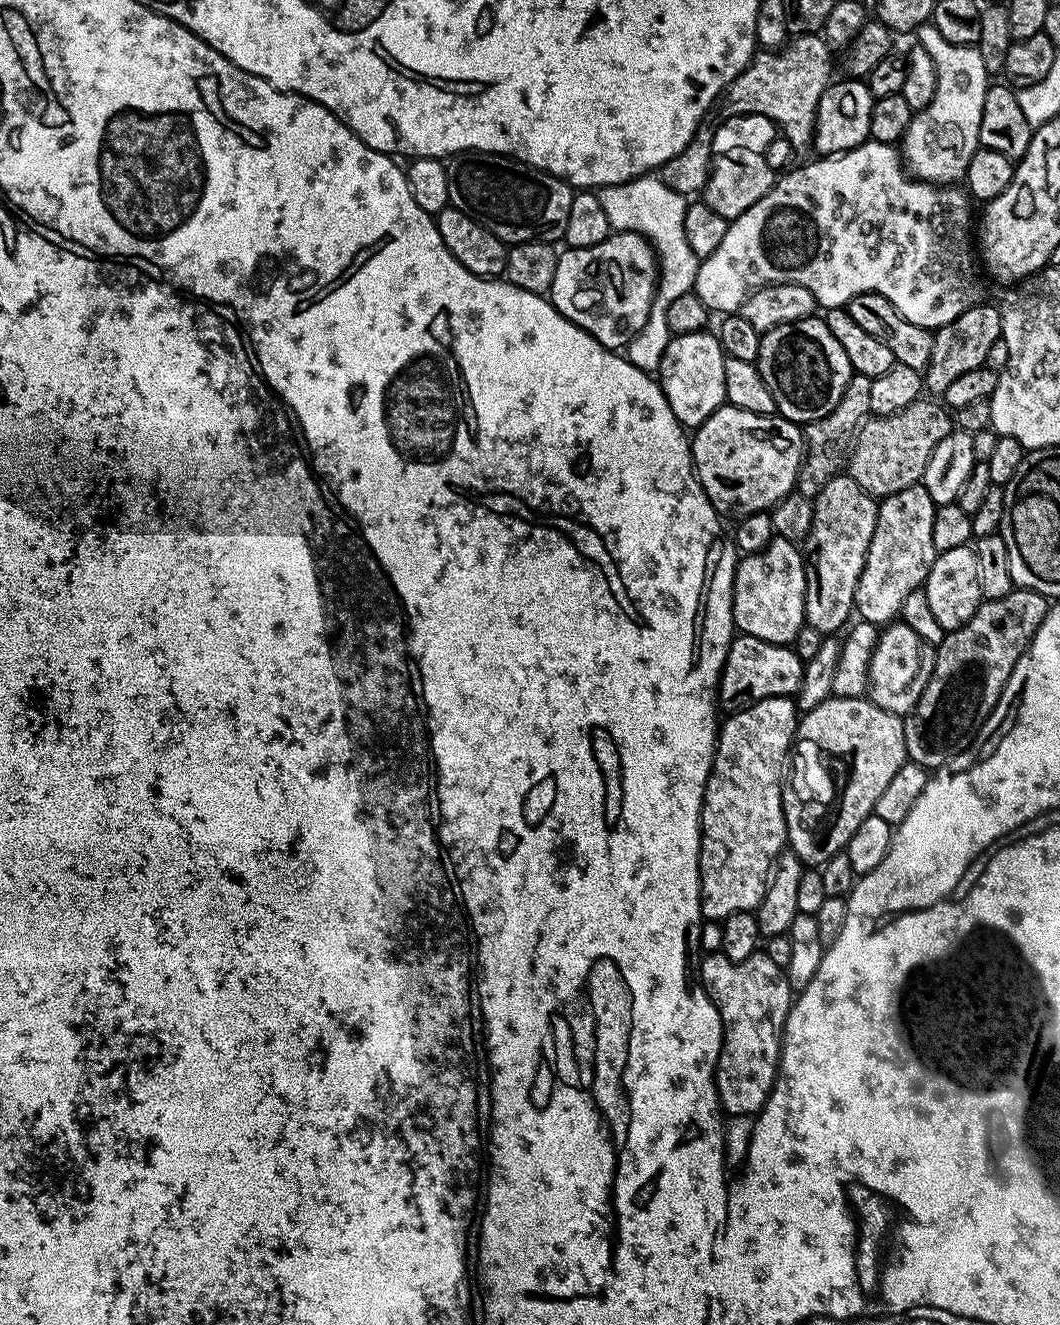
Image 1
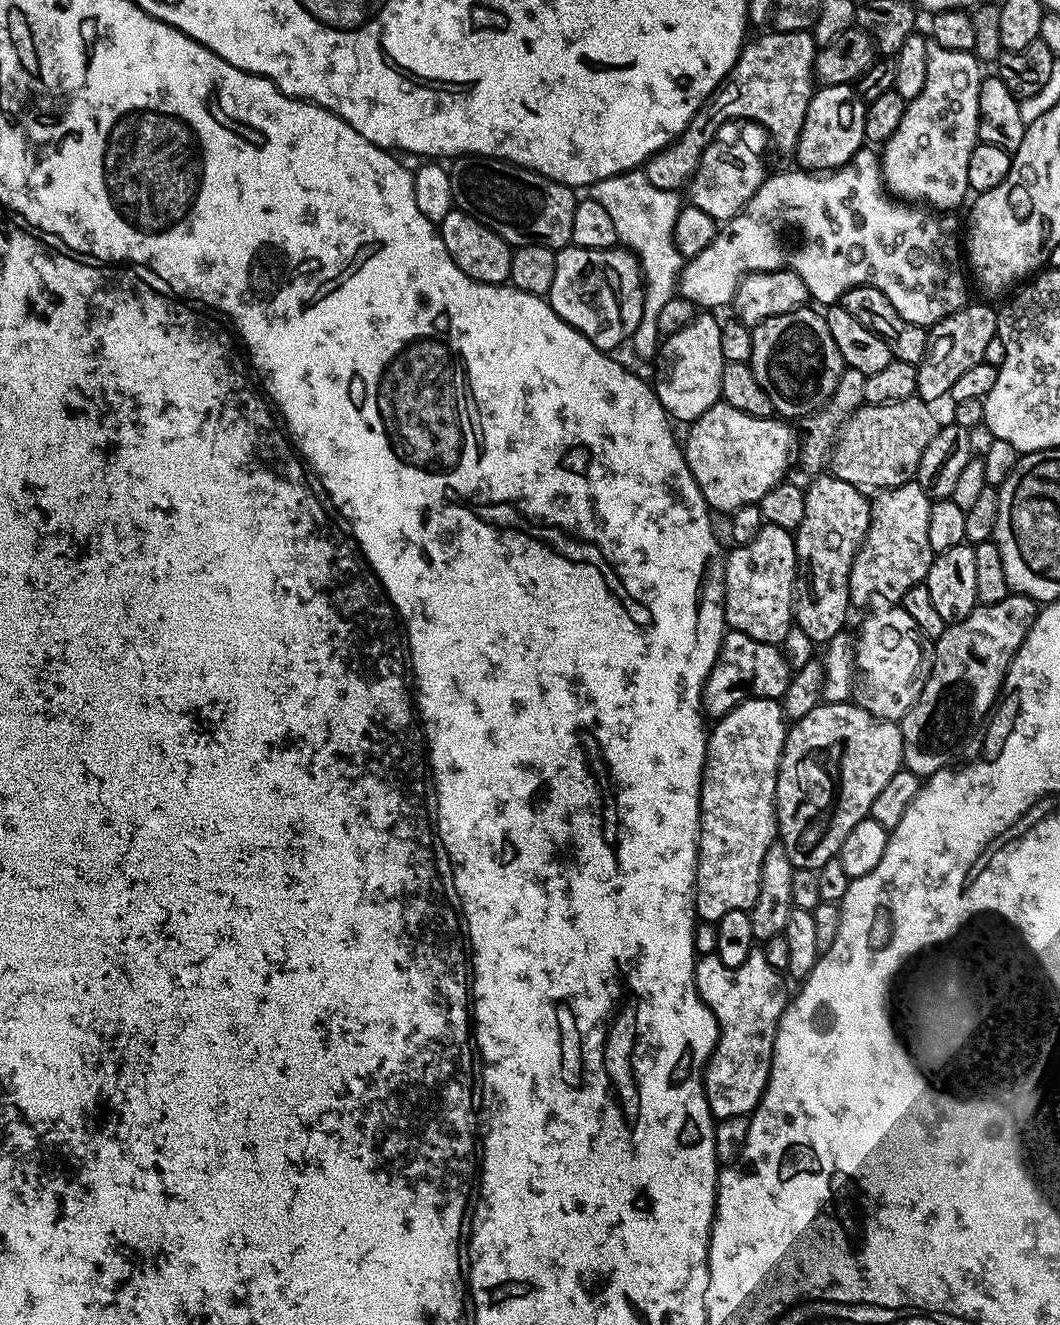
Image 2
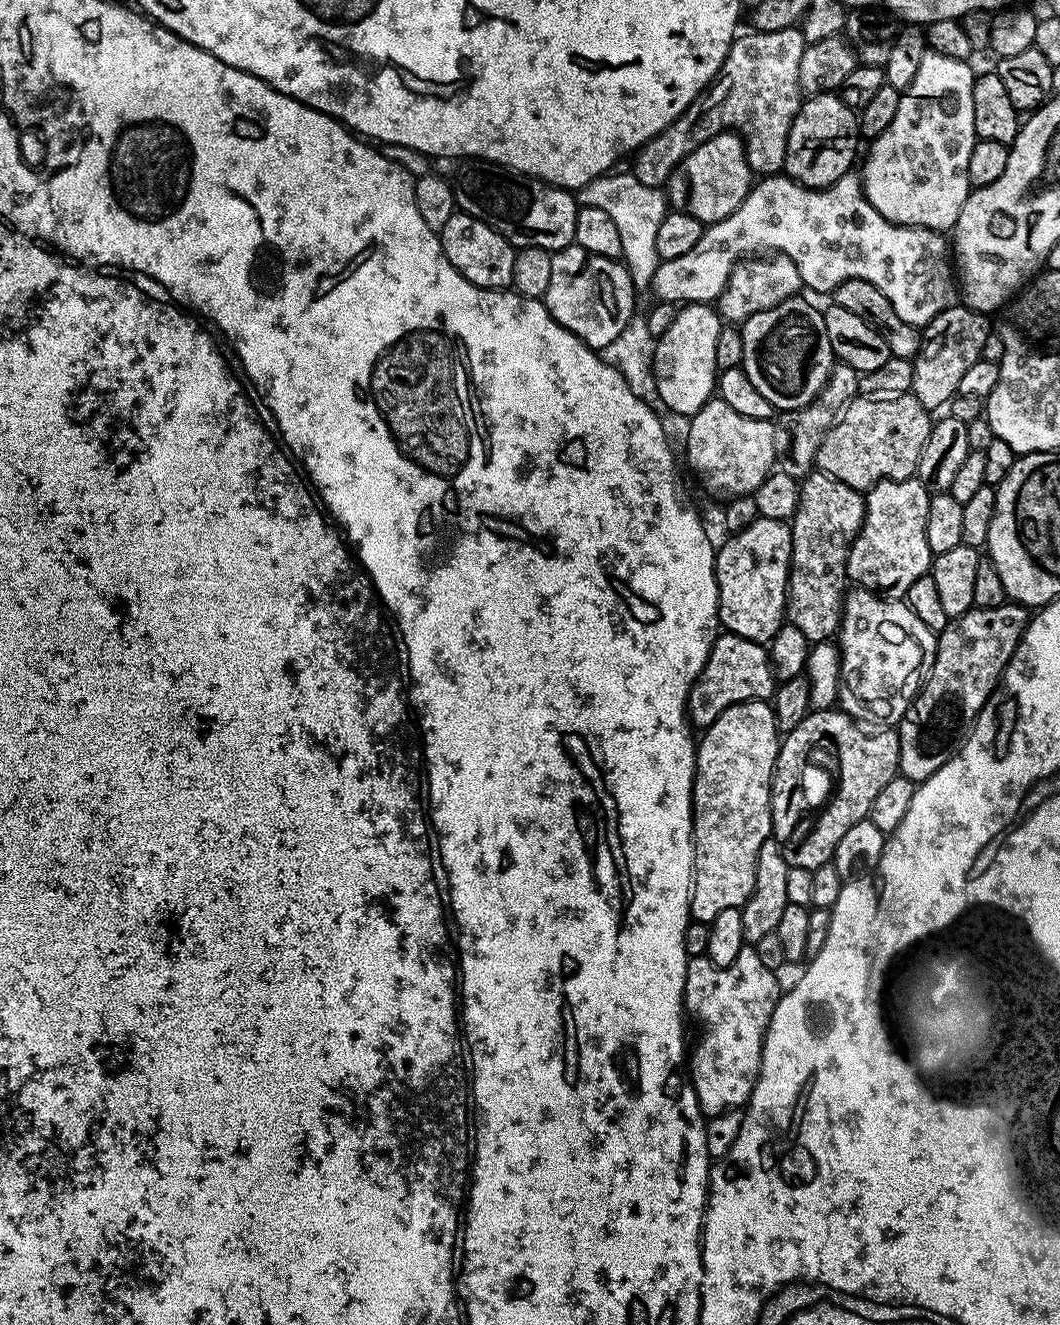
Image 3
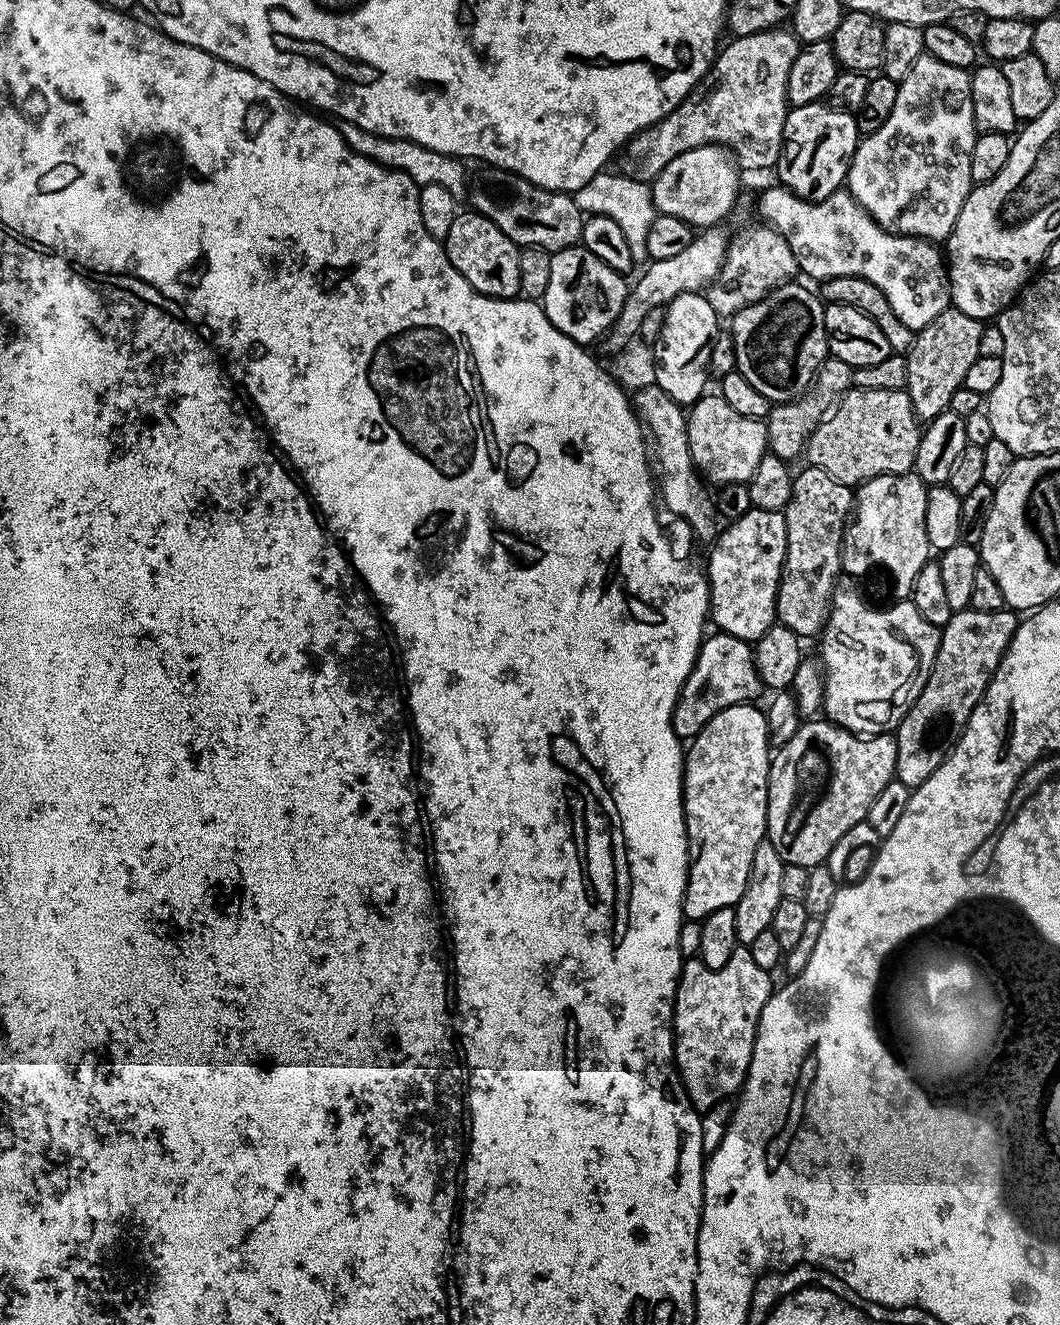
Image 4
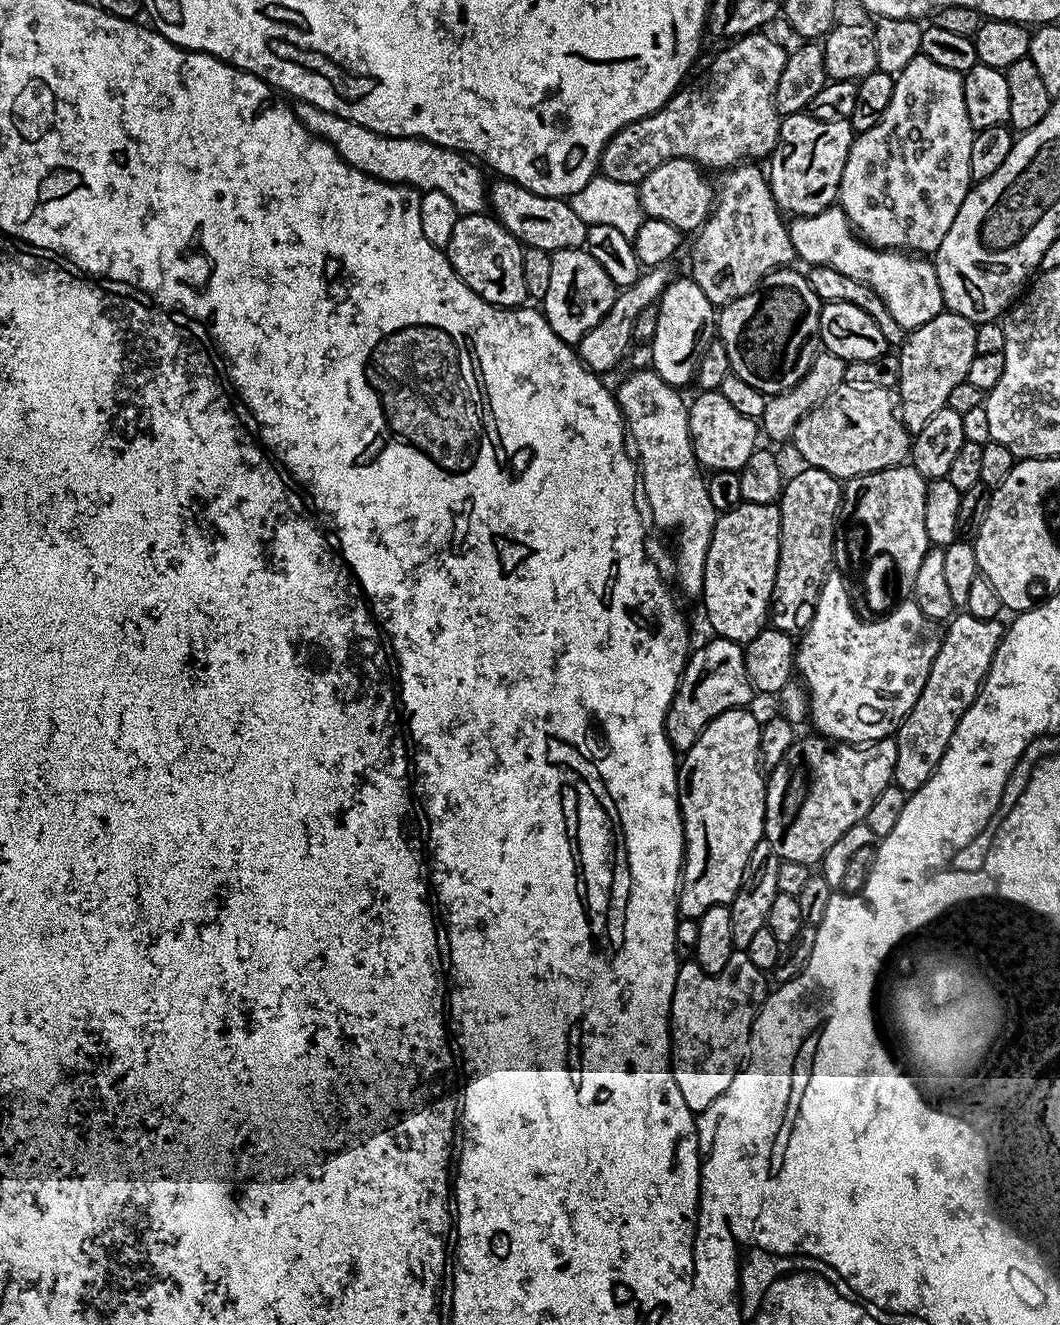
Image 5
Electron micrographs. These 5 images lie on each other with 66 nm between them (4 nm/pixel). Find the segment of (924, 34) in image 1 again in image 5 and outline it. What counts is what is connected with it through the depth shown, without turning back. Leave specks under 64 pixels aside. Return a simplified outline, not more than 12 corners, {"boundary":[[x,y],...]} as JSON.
{"boundary":[[925,56],[853,139],[838,207],[934,254],[969,188],[963,75]]}

